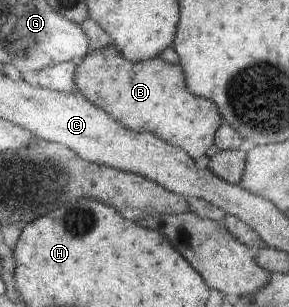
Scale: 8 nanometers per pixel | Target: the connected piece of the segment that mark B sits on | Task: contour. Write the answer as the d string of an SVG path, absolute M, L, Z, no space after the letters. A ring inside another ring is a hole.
M110 45L92 51L82 59L77 65L75 81L77 91L131 131L154 133L167 143L188 152L194 160L205 157L207 151L216 145L216 133L224 122L220 107L189 91L181 64L167 63L161 57L133 62L125 59L117 47Z

